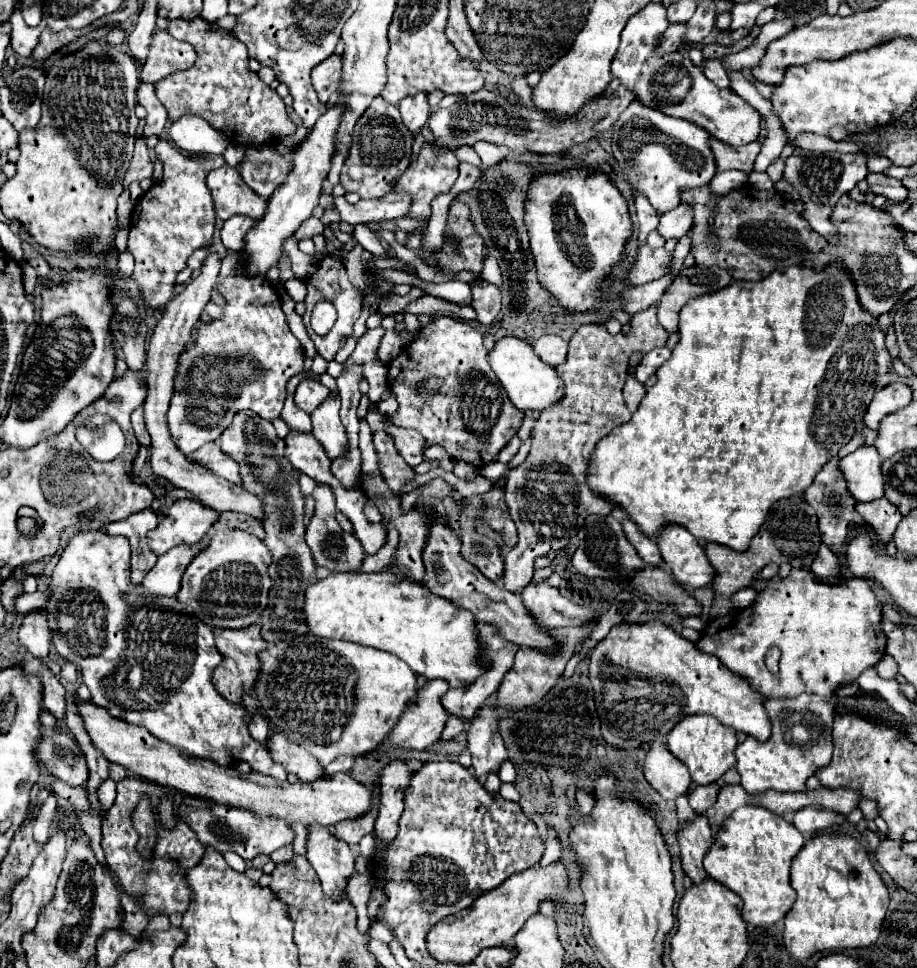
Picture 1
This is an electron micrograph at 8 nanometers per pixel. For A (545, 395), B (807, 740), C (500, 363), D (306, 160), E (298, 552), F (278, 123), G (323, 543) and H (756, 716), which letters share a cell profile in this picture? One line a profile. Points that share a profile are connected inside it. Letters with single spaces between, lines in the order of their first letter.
A C
B
D
E
F
G
H

